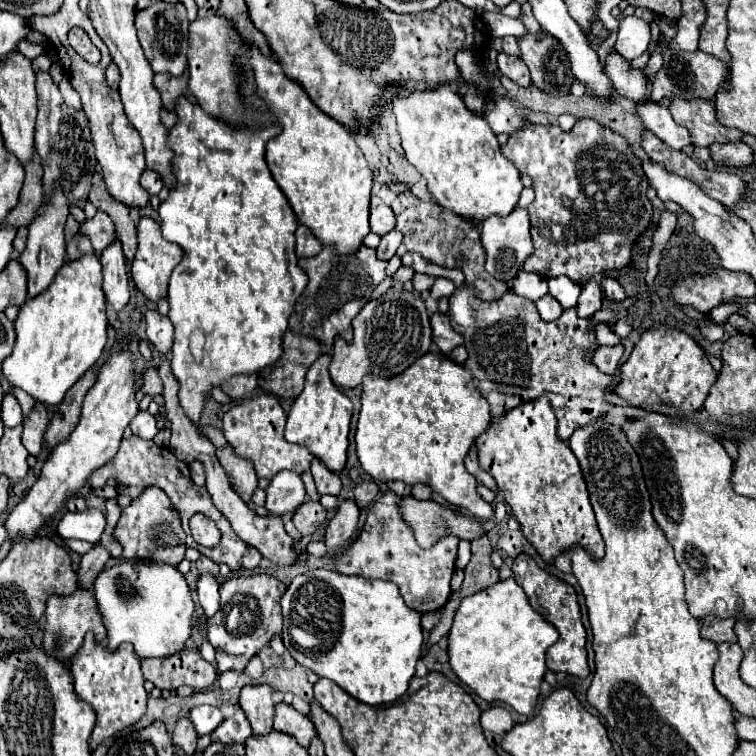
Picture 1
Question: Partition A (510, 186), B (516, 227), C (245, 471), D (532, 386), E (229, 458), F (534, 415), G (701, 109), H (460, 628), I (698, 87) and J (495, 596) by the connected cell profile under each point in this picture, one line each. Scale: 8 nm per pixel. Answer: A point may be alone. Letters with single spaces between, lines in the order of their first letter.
A
B
C E
D
F
G
H J
I

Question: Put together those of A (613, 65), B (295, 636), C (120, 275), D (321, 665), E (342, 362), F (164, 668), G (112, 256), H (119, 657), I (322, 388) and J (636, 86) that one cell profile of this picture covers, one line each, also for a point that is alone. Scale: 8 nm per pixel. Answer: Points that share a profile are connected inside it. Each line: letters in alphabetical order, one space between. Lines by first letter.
A J
B D
C G
E
F
H
I

